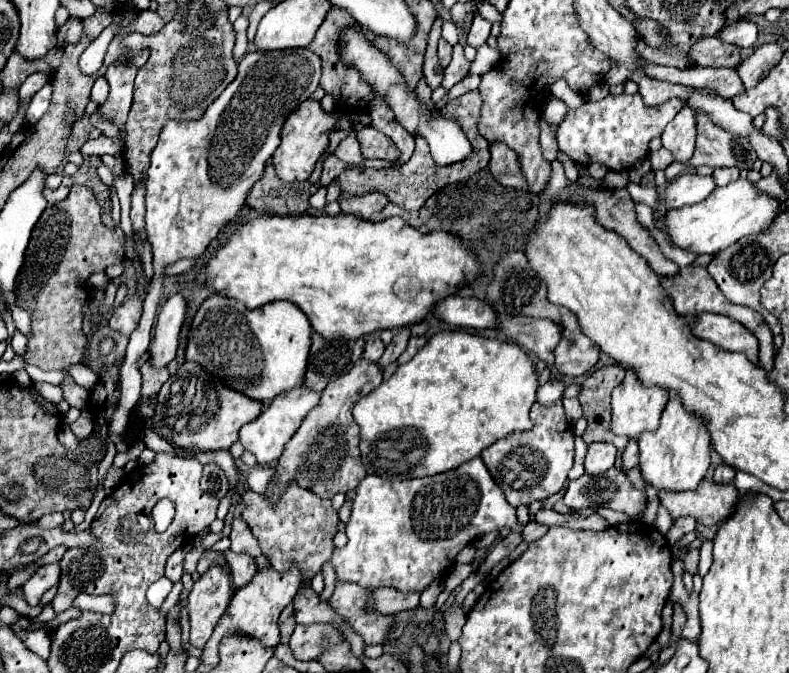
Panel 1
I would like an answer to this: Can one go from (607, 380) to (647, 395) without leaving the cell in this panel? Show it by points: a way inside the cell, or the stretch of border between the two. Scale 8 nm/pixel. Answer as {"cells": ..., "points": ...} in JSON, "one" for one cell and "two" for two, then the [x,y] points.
{"cells":"two","points":[[625,370],[626,374],[623,382],[612,393],[611,426],[615,434],[623,435],[630,439]]}

